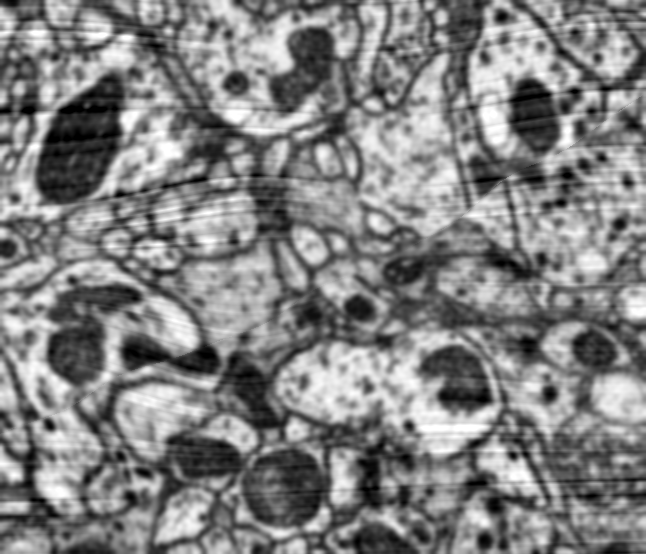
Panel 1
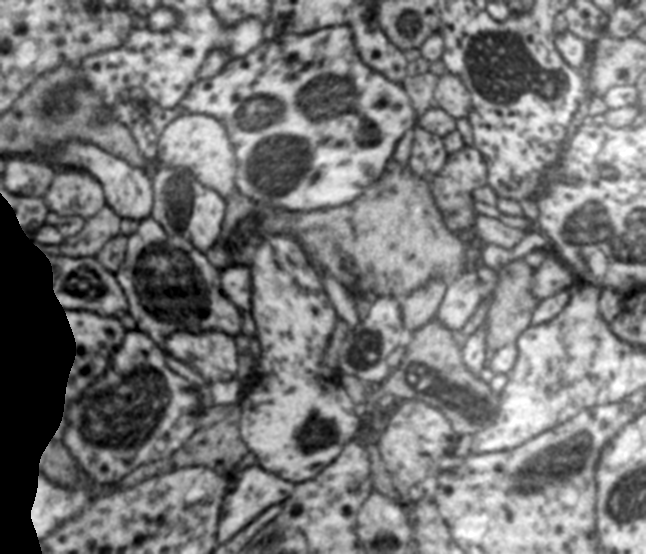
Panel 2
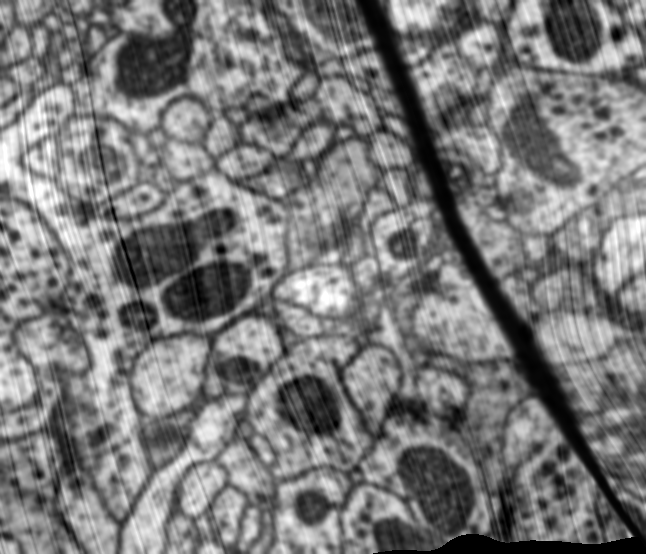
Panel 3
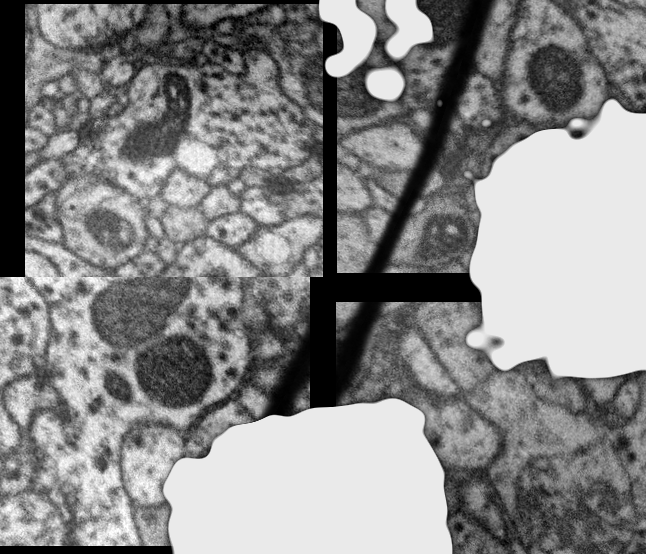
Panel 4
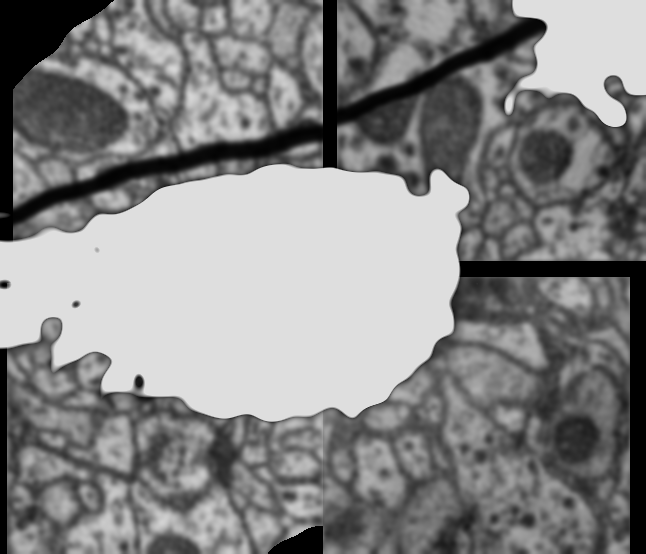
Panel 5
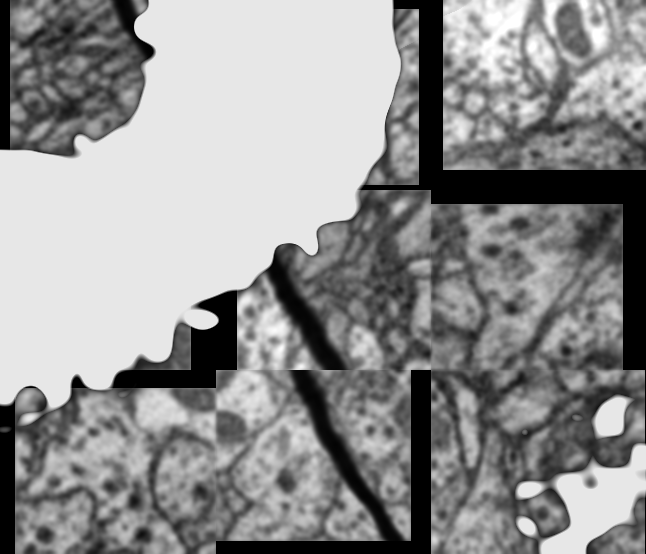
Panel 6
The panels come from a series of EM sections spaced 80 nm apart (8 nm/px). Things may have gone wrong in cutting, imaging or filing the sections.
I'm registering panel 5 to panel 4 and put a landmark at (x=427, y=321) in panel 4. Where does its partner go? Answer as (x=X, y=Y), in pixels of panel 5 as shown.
(x=533, y=368)

